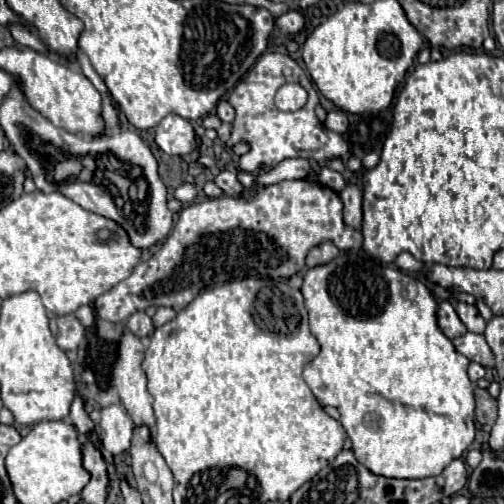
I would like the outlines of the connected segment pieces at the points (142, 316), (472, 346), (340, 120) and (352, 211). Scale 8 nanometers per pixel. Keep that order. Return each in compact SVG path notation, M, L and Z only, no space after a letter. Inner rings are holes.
M137 312L137 314L133 314L133 316L127 320L127 328L129 328L129 332L133 332L137 338L145 340L145 338L151 334L151 330L153 330L153 322L151 322L151 318L149 318L145 312Z
M467 332L453 340L453 346L459 354L467 356L471 362L481 362L481 366L493 366L493 352L481 334Z
M337 110L337 112L329 112L327 114L327 120L325 120L325 126L337 134L343 134L347 130L347 114L343 110Z
M347 184L347 188L339 196L343 200L343 222L359 230L361 228L361 190L355 184Z

